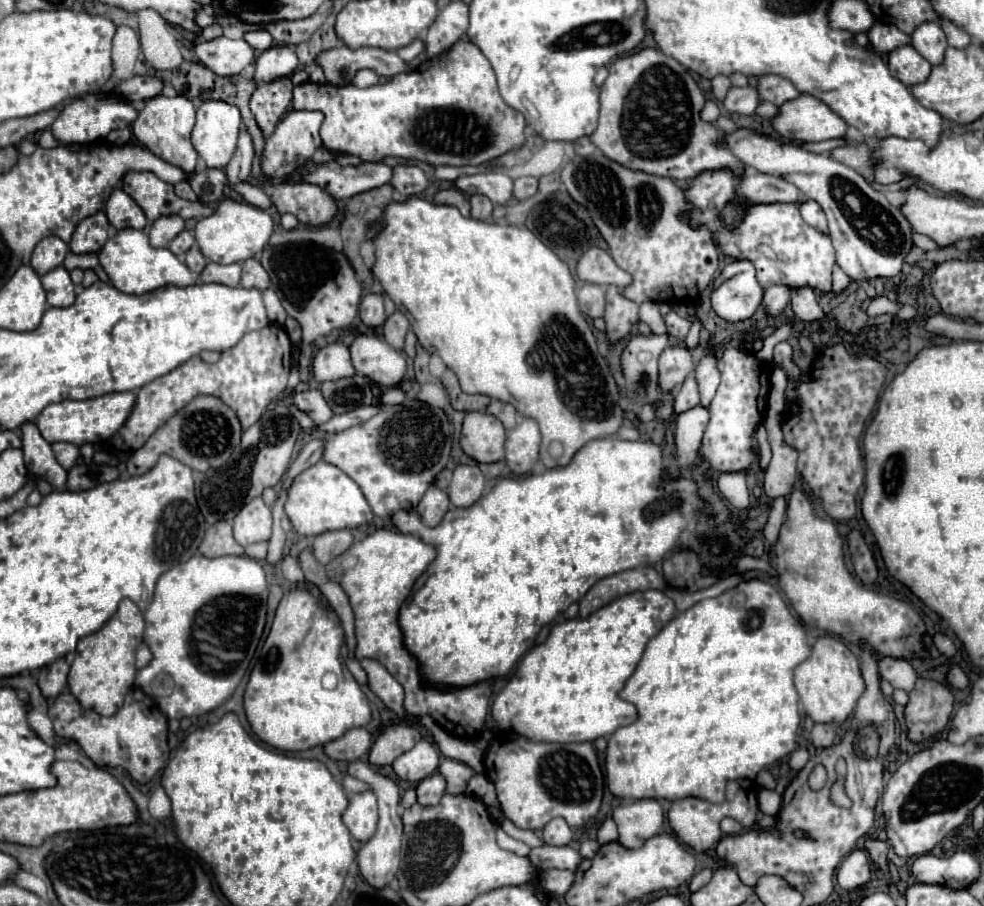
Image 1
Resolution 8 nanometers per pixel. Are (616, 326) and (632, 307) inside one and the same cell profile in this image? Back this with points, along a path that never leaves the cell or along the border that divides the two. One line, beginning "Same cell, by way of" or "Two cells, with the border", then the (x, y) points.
Same cell, by way of (623, 319)

